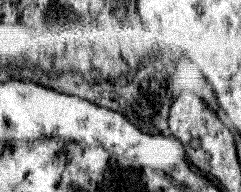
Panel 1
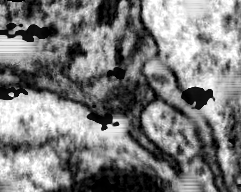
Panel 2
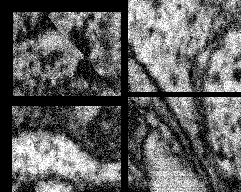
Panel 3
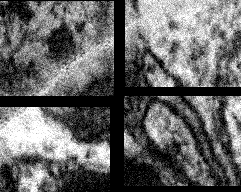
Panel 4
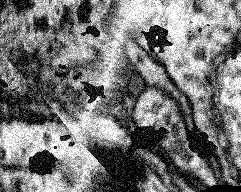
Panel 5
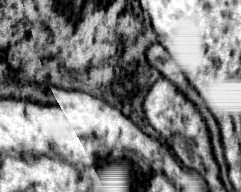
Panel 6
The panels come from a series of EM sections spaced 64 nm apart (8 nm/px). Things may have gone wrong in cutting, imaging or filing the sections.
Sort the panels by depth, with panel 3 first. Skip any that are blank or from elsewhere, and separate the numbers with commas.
3, 4, 5, 2, 6, 1

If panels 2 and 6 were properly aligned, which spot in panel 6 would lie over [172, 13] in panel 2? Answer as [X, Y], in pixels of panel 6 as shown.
[168, 0]

